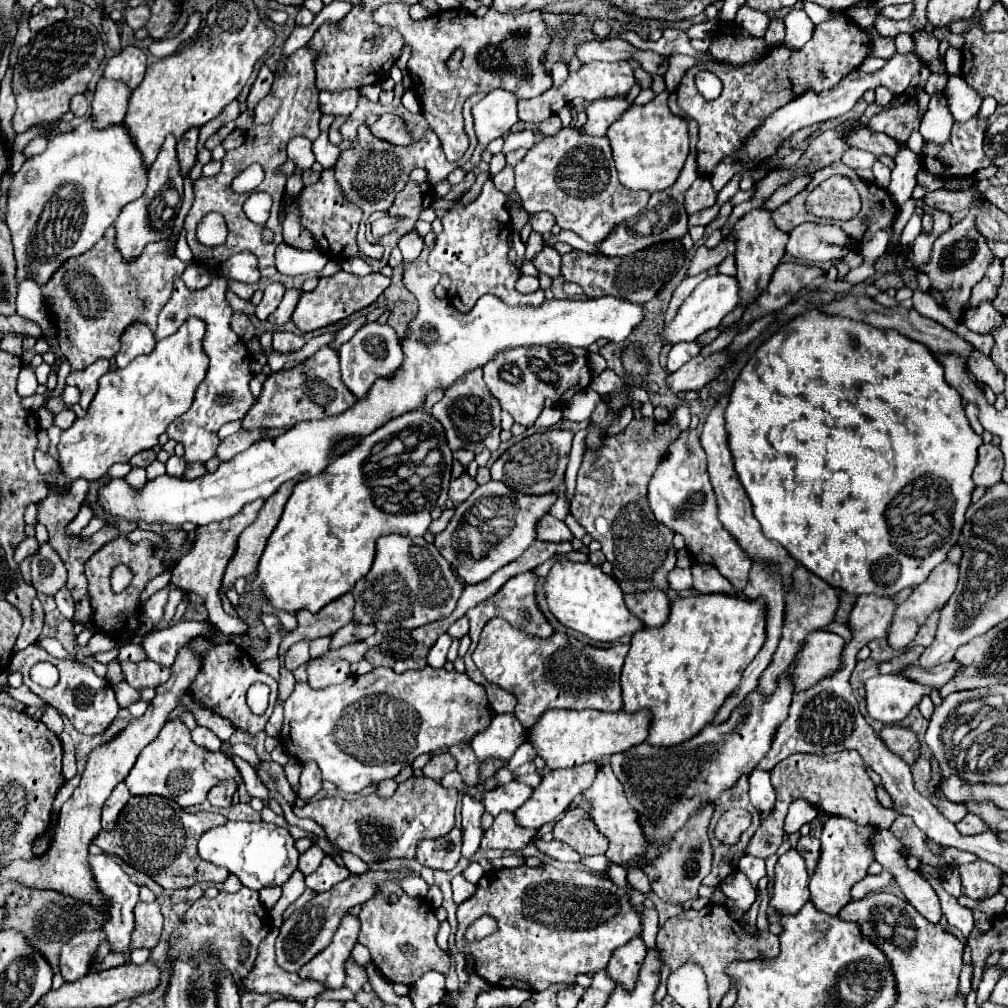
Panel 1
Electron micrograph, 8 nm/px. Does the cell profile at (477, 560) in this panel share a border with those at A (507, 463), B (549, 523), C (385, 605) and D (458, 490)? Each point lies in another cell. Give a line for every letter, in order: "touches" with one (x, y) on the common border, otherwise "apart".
A: touches (528, 494)
B: touches (537, 524)
C: touches (441, 553)
D: touches (468, 497)

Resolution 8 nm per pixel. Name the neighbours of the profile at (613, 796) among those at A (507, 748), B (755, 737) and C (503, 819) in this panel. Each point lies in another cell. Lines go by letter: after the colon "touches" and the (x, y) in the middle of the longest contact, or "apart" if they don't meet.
A: apart
B: touches (631, 806)
C: apart

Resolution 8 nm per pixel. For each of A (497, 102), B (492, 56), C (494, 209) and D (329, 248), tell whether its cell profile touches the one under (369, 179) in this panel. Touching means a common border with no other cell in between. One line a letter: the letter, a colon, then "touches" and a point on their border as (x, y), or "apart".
A: touches (472, 118)
B: touches (441, 142)
C: apart
D: touches (341, 192)

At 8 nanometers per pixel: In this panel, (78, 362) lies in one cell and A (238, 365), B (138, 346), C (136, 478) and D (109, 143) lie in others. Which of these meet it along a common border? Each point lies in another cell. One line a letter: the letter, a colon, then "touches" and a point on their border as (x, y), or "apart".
A: touches (166, 301)
B: touches (127, 327)
C: apart
D: touches (71, 258)

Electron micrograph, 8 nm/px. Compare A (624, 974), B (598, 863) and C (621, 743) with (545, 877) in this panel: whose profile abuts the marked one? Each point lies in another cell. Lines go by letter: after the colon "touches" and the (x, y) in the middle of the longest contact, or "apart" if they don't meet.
A: touches (618, 947)
B: touches (594, 872)
C: apart

